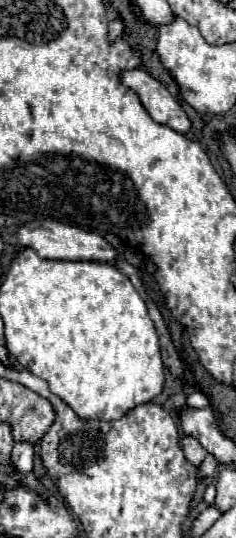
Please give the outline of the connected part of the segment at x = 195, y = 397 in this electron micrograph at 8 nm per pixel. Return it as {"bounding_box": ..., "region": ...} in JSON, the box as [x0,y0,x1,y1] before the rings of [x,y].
{"bounding_box":[186,391,210,409],"region":[[[200,391],[191,392],[186,398],[186,405],[201,409],[210,405],[209,399]]]}

